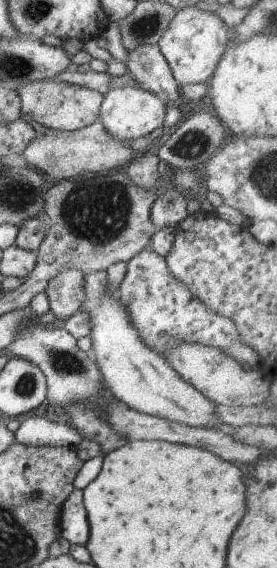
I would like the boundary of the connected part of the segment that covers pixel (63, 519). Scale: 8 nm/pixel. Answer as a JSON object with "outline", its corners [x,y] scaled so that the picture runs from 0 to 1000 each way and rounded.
{"outline":[[[264,861],[227,882],[209,912],[213,945],[256,960],[303,961],[318,951],[321,928],[296,886],[296,866]]]}

